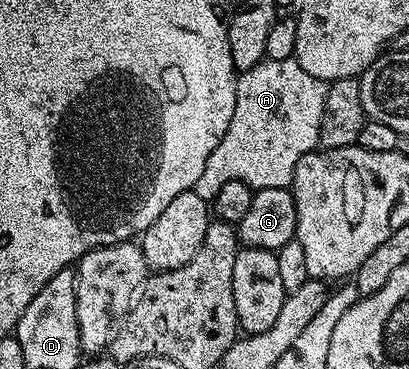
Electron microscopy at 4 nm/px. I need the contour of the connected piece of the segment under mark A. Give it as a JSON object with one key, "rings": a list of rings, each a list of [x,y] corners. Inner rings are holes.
{"rings":[[[292,57],[281,61],[265,59],[243,70],[236,79],[230,127],[226,127],[226,135],[222,135],[218,147],[210,151],[210,159],[206,159],[206,167],[196,184],[196,193],[210,203],[214,195],[218,195],[218,187],[230,183],[230,179],[238,179],[254,191],[289,188],[296,160],[319,146],[327,90],[325,82],[302,71]]]}

